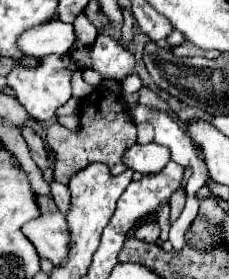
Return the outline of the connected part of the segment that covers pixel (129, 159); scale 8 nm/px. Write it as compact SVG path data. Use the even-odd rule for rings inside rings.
M135 143L133 147L129 147L129 151L125 151L123 163L129 169L133 169L133 171L149 175L149 173L161 171L167 165L169 159L171 159L169 149L163 147L163 145L157 145L157 143L141 145L141 143Z

